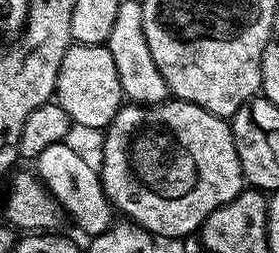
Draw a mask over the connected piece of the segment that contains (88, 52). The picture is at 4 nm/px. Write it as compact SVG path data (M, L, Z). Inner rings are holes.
M108 44L69 46L67 55L63 55L63 63L57 76L56 104L67 111L70 122L74 126L82 125L85 129L104 131L120 111L123 98L119 71L115 71L115 59L111 59Z

